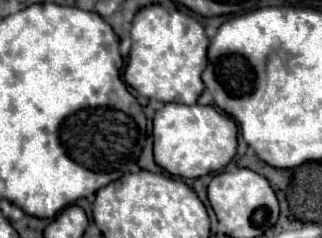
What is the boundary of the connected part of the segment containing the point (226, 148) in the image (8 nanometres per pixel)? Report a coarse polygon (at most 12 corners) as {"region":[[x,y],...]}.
{"region":[[165,104],[155,162],[173,176],[223,170],[237,124],[215,106]]}

